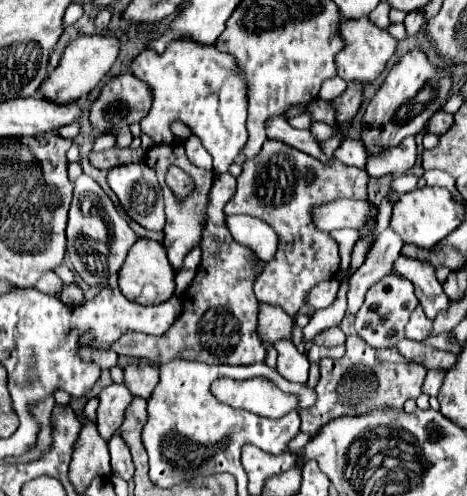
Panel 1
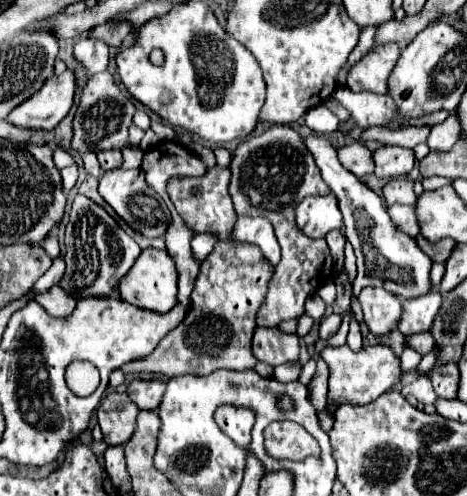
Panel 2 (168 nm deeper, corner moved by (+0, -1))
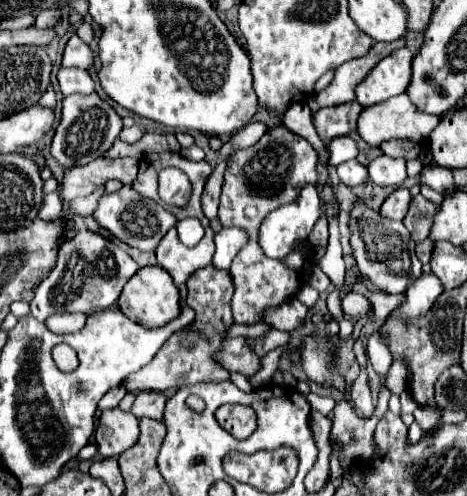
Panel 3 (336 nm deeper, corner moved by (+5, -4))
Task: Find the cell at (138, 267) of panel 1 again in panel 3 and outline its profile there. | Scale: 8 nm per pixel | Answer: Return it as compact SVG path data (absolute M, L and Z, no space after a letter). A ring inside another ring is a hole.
M144 266L124 286L124 292L120 294L120 300L118 300L118 308L130 320L134 320L146 328L156 328L156 326L168 324L172 318L176 318L180 314L180 294L172 282L172 276L164 268Z

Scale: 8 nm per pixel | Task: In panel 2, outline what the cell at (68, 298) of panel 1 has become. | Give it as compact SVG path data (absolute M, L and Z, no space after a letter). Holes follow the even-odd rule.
M59 285L51 287L51 291L43 295L37 295L35 301L39 301L47 309L47 313L53 317L69 317L69 313L73 313L77 305L77 301L69 297Z

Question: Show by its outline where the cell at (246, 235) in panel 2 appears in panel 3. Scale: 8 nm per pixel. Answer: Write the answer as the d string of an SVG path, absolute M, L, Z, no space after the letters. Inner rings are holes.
M222 228L216 234L216 252L214 252L214 266L228 270L236 252L244 248L248 236L244 236L242 228Z

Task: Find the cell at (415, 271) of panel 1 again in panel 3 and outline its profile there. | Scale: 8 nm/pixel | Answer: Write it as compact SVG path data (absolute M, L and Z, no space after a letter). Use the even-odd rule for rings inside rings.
M356 198L350 208L350 246L360 274L386 294L402 294L416 278L422 276L422 264L416 260L414 240L404 224L384 220L384 216L366 206L362 198Z

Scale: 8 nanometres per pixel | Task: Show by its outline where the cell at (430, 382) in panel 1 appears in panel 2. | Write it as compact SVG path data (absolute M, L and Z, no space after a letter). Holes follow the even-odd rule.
M415 369L402 376L401 384L401 395L413 395L423 405L435 403L435 399L437 399L433 385L431 385L431 379L426 375L418 375Z

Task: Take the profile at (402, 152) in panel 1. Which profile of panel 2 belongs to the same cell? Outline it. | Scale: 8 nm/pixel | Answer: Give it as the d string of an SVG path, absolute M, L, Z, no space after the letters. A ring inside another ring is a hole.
M383 145L373 153L375 159L375 175L379 179L391 179L391 177L401 177L407 175L413 165L415 165L415 157L411 149L403 149L403 147L389 147Z

